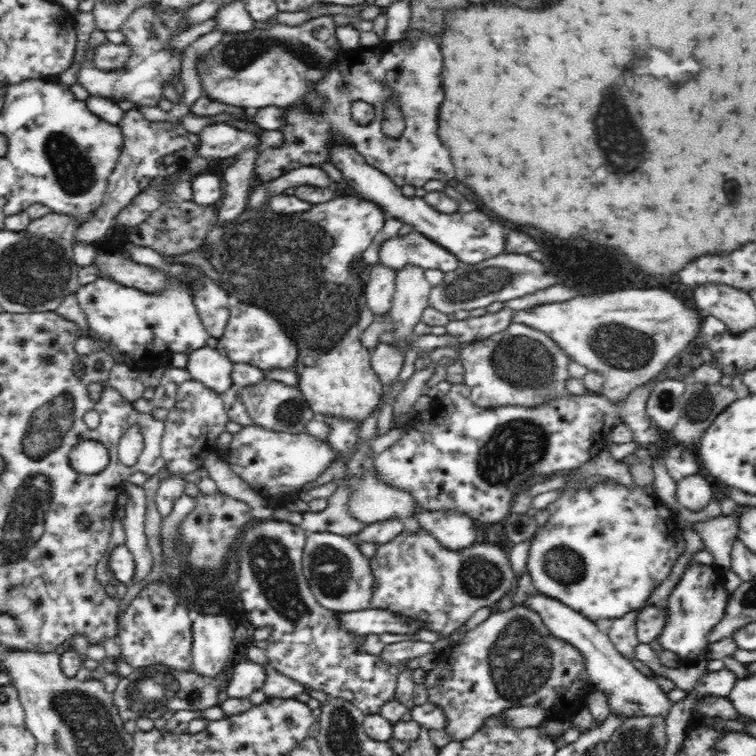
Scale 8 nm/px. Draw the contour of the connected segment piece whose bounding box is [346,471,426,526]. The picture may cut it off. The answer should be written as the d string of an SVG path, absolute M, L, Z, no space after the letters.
M374 471L368 472L366 477L346 487L351 492L351 516L365 526L390 518L404 522L409 515L415 514L418 518L418 514L426 512L409 493L393 489L391 485L381 484Z

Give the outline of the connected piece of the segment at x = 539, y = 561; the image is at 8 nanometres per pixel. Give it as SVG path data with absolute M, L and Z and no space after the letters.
M609 480L561 495L548 506L550 528L540 532L530 544L526 572L532 576L536 592L562 602L593 621L598 618L614 620L642 608L655 588L669 578L679 558L674 512L664 504L658 506L654 498L656 495L648 495L642 487L630 489Z

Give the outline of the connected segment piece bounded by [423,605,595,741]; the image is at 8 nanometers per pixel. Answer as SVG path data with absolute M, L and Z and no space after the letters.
M514 605L506 611L492 613L485 621L468 632L464 639L449 646L438 660L436 668L427 672L423 684L428 701L438 705L446 719L442 732L459 741L472 736L483 725L483 720L492 715L502 715L515 706L540 704L545 709L546 719L570 719L571 714L584 708L584 698L594 692L585 671L585 658L572 644L553 636L544 625L543 618L535 610L524 605Z

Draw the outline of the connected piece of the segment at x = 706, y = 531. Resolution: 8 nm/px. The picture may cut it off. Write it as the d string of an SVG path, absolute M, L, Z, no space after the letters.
M738 506L738 510L730 516L724 514L708 520L707 522L696 522L696 524L689 525L687 529L692 528L702 539L706 552L714 557L714 567L725 572L731 569L731 554L732 544L738 540L738 526L740 526L740 510L742 506Z

